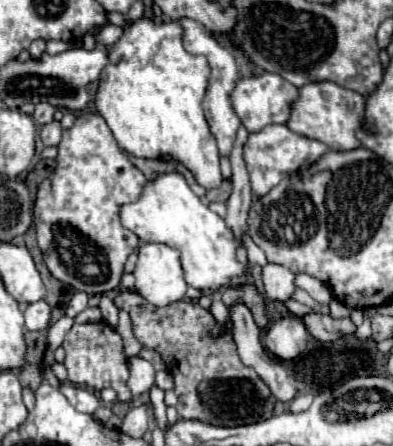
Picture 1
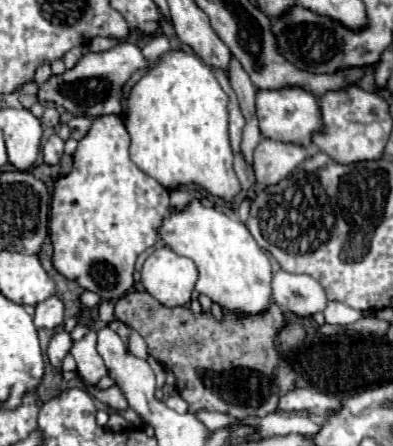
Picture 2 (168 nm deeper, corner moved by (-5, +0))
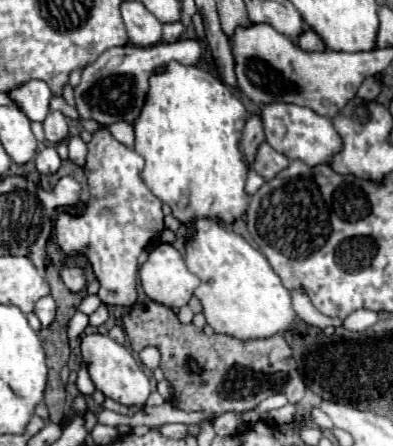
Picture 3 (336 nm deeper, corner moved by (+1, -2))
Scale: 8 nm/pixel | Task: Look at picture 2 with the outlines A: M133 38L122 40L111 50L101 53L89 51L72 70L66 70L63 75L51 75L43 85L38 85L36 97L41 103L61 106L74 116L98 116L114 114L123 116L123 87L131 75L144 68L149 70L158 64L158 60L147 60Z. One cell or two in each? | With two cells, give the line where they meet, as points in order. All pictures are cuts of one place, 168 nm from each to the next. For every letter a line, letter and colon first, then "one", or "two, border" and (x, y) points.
A: one

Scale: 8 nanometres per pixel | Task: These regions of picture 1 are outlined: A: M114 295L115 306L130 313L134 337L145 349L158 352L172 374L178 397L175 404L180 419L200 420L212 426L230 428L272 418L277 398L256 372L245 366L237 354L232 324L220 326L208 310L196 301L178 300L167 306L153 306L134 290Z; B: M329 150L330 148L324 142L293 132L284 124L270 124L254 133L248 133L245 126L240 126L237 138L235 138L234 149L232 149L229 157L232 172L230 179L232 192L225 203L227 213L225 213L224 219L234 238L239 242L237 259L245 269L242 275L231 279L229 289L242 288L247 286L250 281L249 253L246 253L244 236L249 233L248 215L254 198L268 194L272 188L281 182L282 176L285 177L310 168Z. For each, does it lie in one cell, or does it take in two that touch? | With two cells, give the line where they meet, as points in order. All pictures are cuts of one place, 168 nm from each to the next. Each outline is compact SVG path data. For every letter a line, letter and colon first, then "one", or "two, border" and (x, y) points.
A: one
B: two, border (249, 133), (242, 147), (242, 158), (248, 174), (250, 190), (254, 197)

